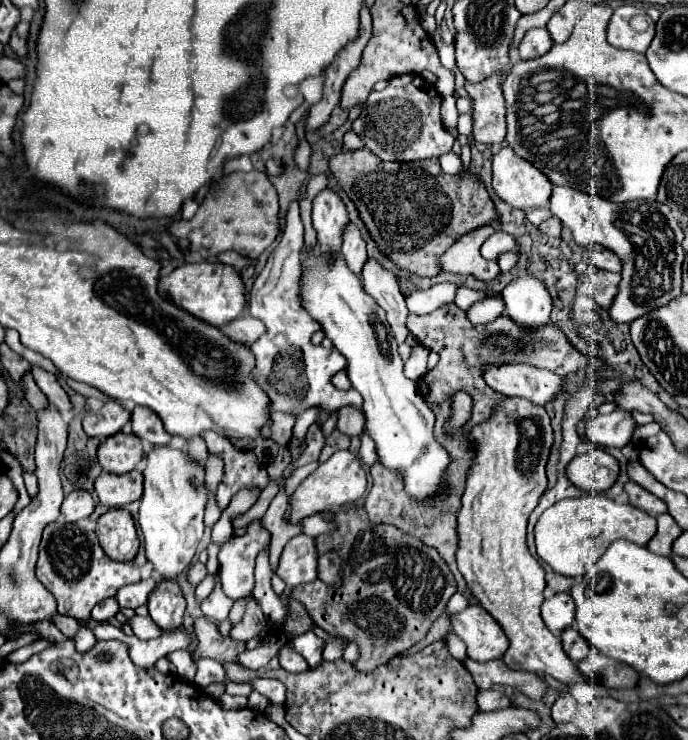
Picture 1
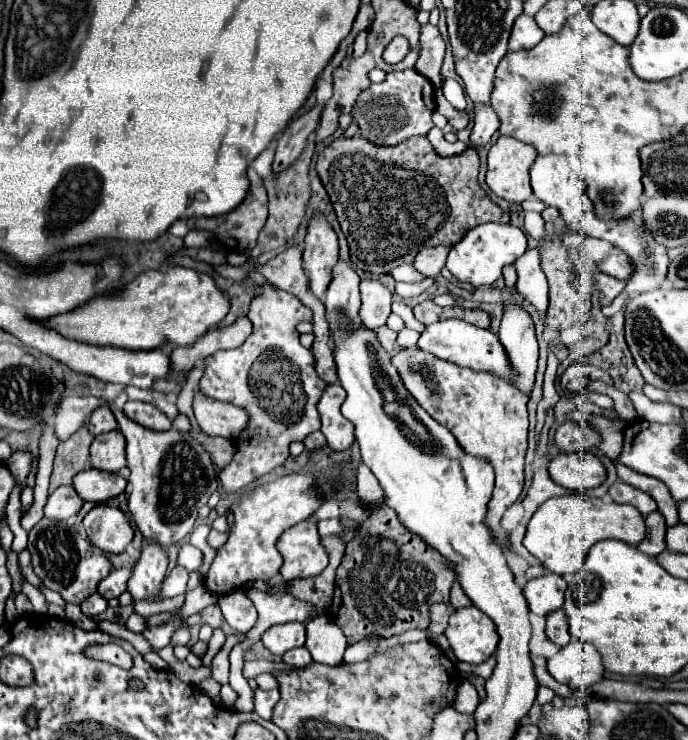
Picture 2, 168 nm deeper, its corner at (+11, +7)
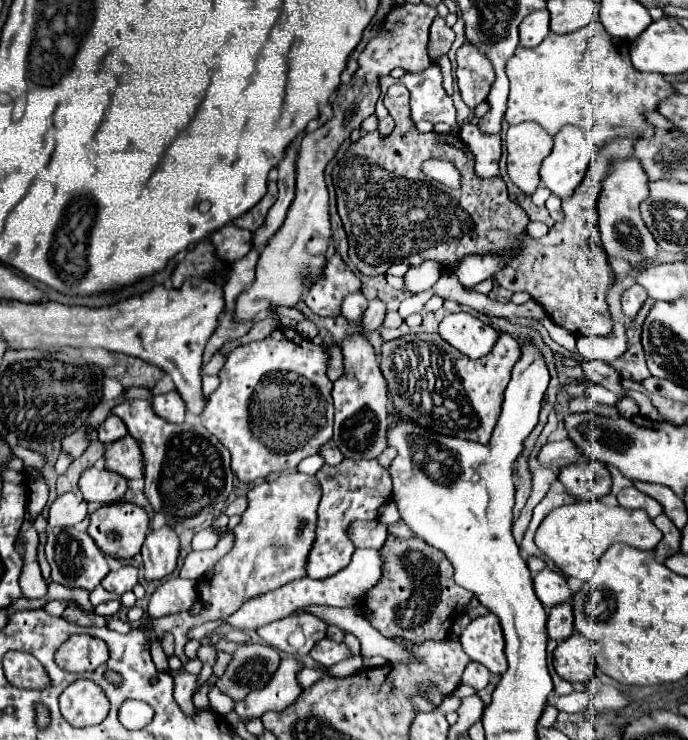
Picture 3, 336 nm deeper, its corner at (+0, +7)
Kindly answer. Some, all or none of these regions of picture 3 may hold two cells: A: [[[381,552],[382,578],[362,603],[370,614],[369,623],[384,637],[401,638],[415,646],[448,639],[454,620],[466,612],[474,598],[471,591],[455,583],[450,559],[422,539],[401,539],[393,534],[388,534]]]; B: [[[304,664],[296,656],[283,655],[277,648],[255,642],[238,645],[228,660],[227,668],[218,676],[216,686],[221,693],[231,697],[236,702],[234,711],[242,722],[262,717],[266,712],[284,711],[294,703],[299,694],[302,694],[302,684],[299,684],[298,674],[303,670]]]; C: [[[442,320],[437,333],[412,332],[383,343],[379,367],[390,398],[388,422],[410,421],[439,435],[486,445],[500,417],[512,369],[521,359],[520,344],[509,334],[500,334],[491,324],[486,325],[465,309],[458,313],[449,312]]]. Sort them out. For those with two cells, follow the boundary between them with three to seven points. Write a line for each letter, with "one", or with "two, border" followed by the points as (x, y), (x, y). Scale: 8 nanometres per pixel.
A: one
B: two, border (283, 655), (268, 682), (259, 689), (252, 690), (236, 702)
C: two, border (438, 332), (442, 338), (470, 358), (478, 358), (488, 352), (500, 334)

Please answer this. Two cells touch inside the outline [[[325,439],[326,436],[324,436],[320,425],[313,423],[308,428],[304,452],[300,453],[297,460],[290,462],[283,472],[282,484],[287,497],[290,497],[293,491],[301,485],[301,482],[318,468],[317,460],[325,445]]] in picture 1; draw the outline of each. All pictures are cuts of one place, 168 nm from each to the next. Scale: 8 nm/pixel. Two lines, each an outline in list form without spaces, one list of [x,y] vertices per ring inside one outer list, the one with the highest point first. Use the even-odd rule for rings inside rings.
[[[313,423],[312,426],[308,428],[306,434],[306,448],[304,452],[300,453],[297,460],[290,462],[290,464],[285,467],[282,482],[286,481],[295,470],[299,469],[299,467],[317,461],[320,456],[319,454],[322,452],[321,450],[325,445],[325,439],[326,436],[324,436],[320,425]]]
[[[310,462],[310,464],[306,464],[303,467],[299,467],[299,469],[295,470],[293,474],[286,481],[282,482],[284,485],[284,492],[287,494],[287,497],[290,497],[293,494],[293,491],[297,490],[297,487],[301,485],[301,482],[312,474],[315,469],[318,468],[318,462]]]

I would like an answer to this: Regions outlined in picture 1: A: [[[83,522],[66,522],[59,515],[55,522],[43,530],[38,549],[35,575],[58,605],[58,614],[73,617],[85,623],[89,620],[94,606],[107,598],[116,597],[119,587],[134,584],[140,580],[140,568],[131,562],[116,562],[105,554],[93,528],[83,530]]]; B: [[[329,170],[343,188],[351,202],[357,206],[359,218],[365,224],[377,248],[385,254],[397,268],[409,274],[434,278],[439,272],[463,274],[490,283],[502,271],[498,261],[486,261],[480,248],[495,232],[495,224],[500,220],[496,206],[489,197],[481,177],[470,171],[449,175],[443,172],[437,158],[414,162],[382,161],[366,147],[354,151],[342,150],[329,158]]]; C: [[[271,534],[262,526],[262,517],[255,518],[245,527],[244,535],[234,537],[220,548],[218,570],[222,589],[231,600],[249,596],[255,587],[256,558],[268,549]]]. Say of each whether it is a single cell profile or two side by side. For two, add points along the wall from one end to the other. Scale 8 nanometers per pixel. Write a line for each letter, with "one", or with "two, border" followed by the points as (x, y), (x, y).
A: one
B: two, border (494, 225), (483, 224), (459, 237), (437, 259), (437, 265), (440, 270)
C: one

